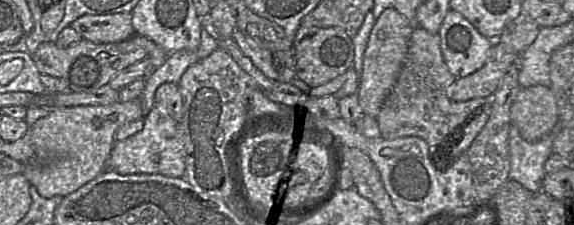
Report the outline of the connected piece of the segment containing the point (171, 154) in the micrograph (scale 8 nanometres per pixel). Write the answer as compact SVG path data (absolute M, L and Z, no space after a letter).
M156 99L151 110L144 116L141 131L116 141L107 161L106 169L113 169L122 175L161 174L182 177L186 169L185 138L180 121L170 116L164 106L158 106Z

